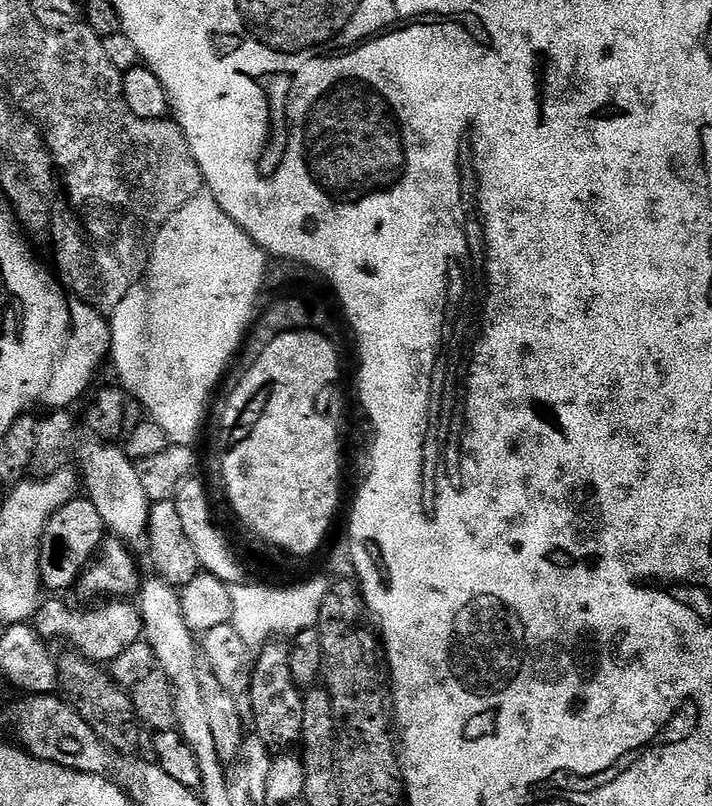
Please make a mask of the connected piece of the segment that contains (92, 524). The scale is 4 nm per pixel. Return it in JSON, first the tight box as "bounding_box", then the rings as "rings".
{"bounding_box":[40,498,106,589],"rings":[[[87,498],[66,502],[52,515],[40,539],[40,583],[45,589],[68,588],[75,585],[94,557],[101,551],[106,540],[106,529],[98,506]]]}

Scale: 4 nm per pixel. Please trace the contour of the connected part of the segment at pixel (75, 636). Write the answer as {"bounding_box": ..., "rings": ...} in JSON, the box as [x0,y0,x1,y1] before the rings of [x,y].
{"bounding_box":[34,598,144,666],"rings":[[[116,598],[111,602],[100,602],[97,608],[67,608],[60,604],[48,616],[47,607],[41,606],[34,617],[34,627],[45,642],[51,641],[51,636],[65,640],[75,651],[94,664],[107,666],[111,664],[122,650],[134,646],[144,636],[144,619],[135,603],[124,598]]]}

